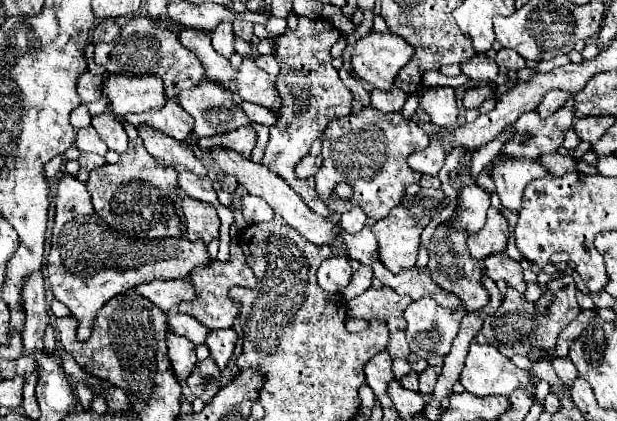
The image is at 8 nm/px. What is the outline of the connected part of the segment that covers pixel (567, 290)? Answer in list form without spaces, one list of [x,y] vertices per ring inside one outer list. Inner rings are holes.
[[[563,275],[559,279],[553,279],[551,283],[547,283],[547,289],[551,289],[555,293],[555,303],[551,305],[549,313],[539,313],[539,309],[535,309],[535,303],[527,301],[517,289],[507,289],[501,307],[493,313],[487,315],[483,321],[483,335],[487,337],[489,345],[493,345],[495,349],[499,349],[499,353],[503,353],[505,357],[513,357],[513,355],[525,355],[529,357],[531,351],[539,353],[539,361],[543,359],[553,359],[551,353],[555,351],[555,341],[561,333],[563,327],[567,327],[567,323],[571,323],[577,315],[579,315],[579,305],[575,299],[575,281],[571,275]]]

